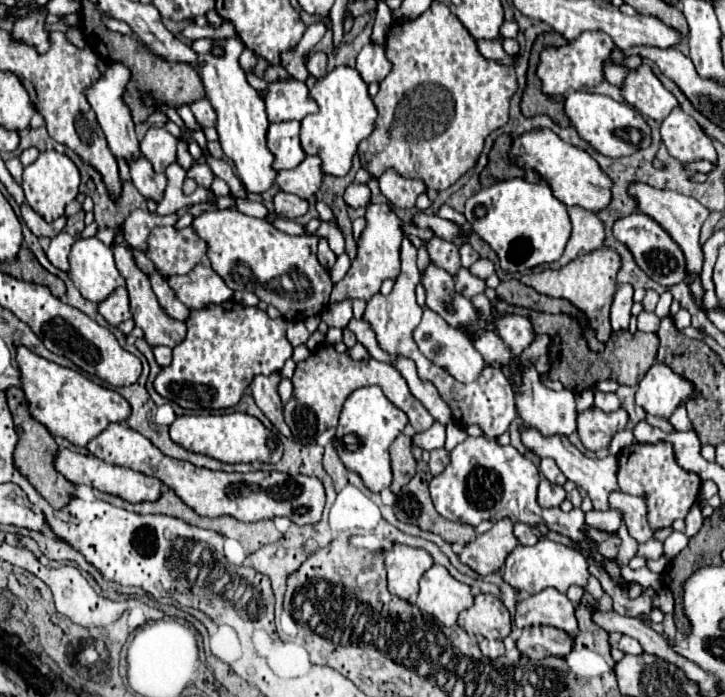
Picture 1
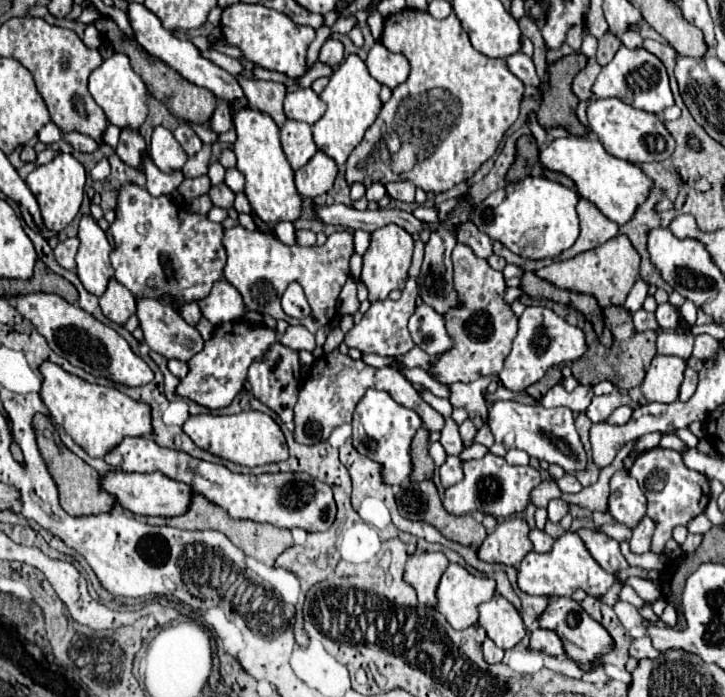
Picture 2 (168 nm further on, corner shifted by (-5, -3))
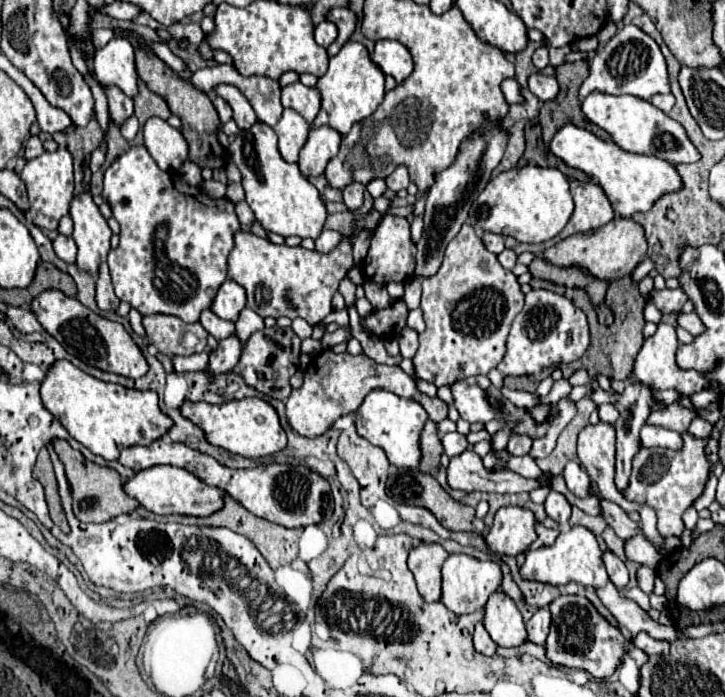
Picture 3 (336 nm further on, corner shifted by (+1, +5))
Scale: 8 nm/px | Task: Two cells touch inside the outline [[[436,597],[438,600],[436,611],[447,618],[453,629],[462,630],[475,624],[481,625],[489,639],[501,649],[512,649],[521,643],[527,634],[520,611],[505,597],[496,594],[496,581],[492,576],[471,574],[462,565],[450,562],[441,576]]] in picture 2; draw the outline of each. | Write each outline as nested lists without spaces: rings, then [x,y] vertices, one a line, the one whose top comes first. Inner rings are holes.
[[[450,562],[445,573],[441,576],[436,591],[438,600],[436,611],[447,618],[453,629],[467,629],[467,627],[478,624],[480,605],[490,601],[494,595],[496,595],[496,581],[493,580],[492,576],[471,574],[462,565]]]
[[[499,594],[494,595],[490,601],[480,605],[479,611],[478,625],[485,629],[486,635],[489,636],[489,639],[493,640],[497,647],[504,650],[512,649],[512,647],[521,643],[521,640],[524,639],[523,637],[526,636],[527,628],[520,615],[520,611],[511,602],[507,601],[505,597]]]

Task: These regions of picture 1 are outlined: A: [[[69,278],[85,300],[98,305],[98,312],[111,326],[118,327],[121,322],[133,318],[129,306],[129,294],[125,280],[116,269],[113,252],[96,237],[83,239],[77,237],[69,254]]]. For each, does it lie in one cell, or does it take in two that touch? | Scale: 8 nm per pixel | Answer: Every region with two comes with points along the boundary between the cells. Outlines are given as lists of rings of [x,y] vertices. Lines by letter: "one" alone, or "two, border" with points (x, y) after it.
A: two, border (124, 286), (119, 286), (97, 304)

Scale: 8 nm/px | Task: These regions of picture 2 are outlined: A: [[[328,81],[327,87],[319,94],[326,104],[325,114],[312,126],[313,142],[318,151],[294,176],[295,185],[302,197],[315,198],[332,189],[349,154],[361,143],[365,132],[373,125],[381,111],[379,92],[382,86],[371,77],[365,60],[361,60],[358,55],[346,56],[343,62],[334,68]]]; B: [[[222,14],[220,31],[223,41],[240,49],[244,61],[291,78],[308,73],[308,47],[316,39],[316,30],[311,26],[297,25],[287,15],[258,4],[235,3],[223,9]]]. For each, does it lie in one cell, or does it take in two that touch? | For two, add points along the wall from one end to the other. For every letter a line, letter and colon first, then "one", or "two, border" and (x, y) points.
A: two, border (318, 151), (322, 150), (327, 154), (340, 169)
B: one

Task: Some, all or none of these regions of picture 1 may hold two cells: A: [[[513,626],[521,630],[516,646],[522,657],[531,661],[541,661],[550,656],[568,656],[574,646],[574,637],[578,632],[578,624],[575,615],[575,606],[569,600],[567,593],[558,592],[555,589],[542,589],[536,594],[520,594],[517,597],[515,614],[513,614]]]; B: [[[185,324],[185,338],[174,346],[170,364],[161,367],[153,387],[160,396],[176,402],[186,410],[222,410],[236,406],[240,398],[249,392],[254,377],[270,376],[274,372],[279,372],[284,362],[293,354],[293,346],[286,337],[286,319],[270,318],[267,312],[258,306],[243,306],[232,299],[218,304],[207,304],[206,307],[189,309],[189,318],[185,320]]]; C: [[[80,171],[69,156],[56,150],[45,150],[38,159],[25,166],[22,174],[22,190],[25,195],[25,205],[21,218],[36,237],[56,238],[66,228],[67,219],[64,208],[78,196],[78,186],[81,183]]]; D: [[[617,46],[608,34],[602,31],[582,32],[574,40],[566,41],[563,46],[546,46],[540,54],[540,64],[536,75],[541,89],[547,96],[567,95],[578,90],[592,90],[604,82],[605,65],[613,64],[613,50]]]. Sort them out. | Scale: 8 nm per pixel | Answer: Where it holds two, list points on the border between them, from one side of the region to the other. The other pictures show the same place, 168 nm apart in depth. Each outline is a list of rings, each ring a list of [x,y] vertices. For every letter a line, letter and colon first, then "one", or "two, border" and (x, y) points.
A: two, border (520, 629), (529, 625), (547, 624), (564, 629), (573, 637)
B: one
C: two, border (25, 205), (29, 205), (49, 222), (63, 215)
D: one

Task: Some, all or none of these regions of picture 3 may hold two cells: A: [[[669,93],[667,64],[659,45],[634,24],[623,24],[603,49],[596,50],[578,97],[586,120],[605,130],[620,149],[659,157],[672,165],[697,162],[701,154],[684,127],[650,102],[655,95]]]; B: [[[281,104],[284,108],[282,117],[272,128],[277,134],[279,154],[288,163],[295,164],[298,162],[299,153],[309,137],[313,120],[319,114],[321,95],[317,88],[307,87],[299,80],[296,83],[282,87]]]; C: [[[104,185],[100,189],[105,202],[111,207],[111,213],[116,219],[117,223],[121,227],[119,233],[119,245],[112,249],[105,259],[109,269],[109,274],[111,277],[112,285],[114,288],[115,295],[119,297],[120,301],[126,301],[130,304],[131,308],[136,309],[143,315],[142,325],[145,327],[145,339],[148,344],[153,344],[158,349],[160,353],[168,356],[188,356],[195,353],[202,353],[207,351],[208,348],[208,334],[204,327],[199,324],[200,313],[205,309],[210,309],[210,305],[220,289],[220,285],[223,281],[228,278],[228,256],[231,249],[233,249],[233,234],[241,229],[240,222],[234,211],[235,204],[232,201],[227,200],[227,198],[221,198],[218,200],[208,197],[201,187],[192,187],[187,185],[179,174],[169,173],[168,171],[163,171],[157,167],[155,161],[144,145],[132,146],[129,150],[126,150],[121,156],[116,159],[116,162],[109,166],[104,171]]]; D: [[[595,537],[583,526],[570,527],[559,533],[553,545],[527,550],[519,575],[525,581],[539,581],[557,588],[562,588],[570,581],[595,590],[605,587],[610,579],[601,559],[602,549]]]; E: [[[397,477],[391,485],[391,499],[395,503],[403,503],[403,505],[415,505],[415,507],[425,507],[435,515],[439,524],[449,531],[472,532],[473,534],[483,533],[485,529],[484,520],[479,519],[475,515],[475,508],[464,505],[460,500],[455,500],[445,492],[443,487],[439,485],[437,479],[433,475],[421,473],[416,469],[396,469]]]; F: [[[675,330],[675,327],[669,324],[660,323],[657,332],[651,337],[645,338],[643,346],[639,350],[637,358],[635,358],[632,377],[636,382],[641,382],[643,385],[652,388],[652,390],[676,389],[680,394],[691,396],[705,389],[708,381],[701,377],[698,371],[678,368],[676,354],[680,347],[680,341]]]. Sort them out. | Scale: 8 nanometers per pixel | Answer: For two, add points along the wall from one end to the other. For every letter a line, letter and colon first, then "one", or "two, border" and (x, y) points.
A: two, border (582, 100), (590, 92), (597, 89), (609, 94), (633, 94), (649, 101)
B: two, border (284, 108), (288, 107), (296, 110), (311, 124)
C: two, border (144, 316), (161, 312), (178, 316), (184, 322), (197, 322)
D: one
E: one
F: one

